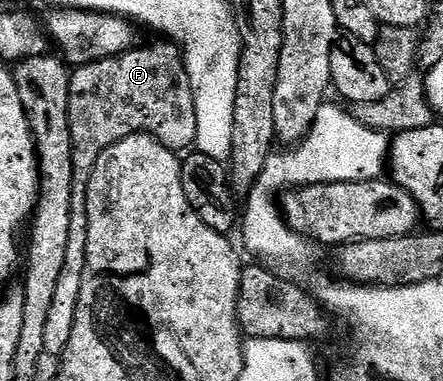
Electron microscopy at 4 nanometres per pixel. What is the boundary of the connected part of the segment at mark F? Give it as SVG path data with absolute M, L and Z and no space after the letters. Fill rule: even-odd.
M157 40L154 46L138 45L114 58L104 58L86 66L78 66L69 75L71 96L69 97L69 119L71 120L71 144L73 145L73 171L75 184L71 192L71 236L67 236L67 264L63 264L63 276L55 287L55 297L51 304L50 319L47 320L45 335L46 354L64 355L71 340L71 330L75 328L75 312L79 304L79 290L83 288L85 271L85 245L87 244L87 212L85 201L89 191L91 172L99 156L111 144L132 134L149 134L168 150L185 152L196 143L197 125L195 124L195 96L191 88L189 73L185 67L182 47L169 40Z

